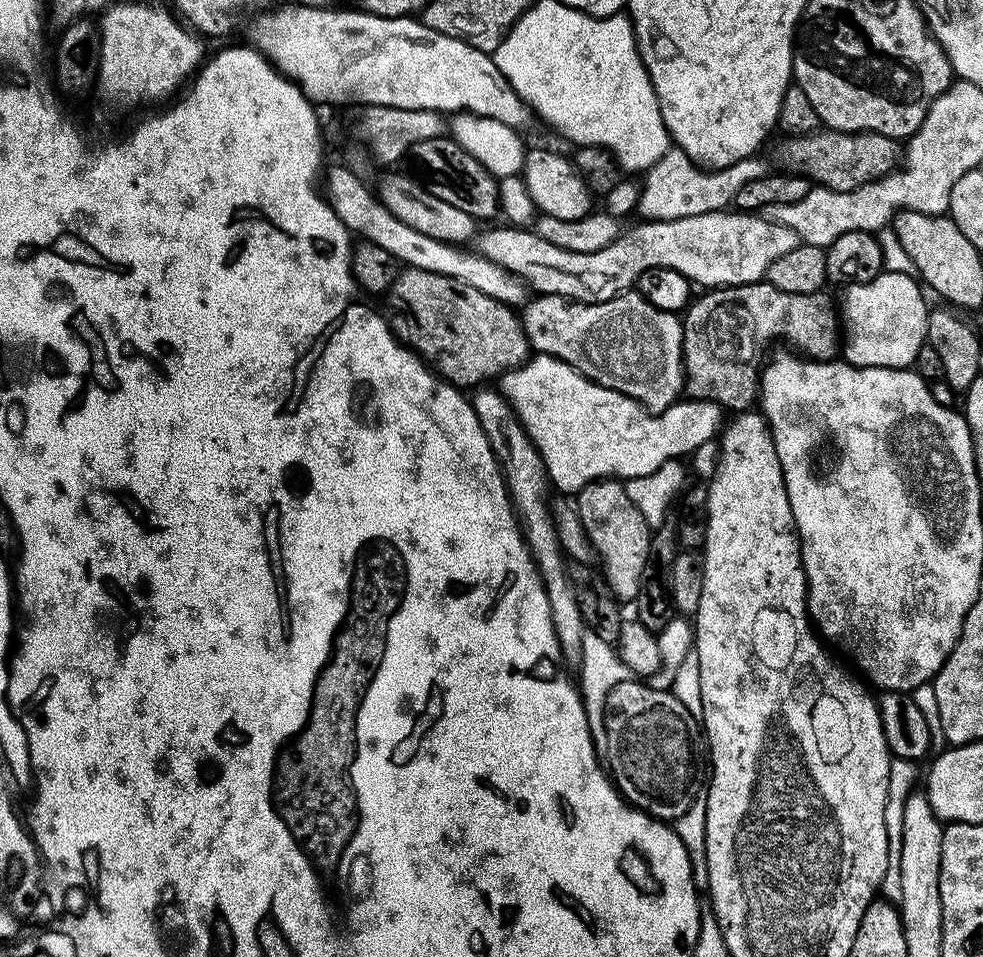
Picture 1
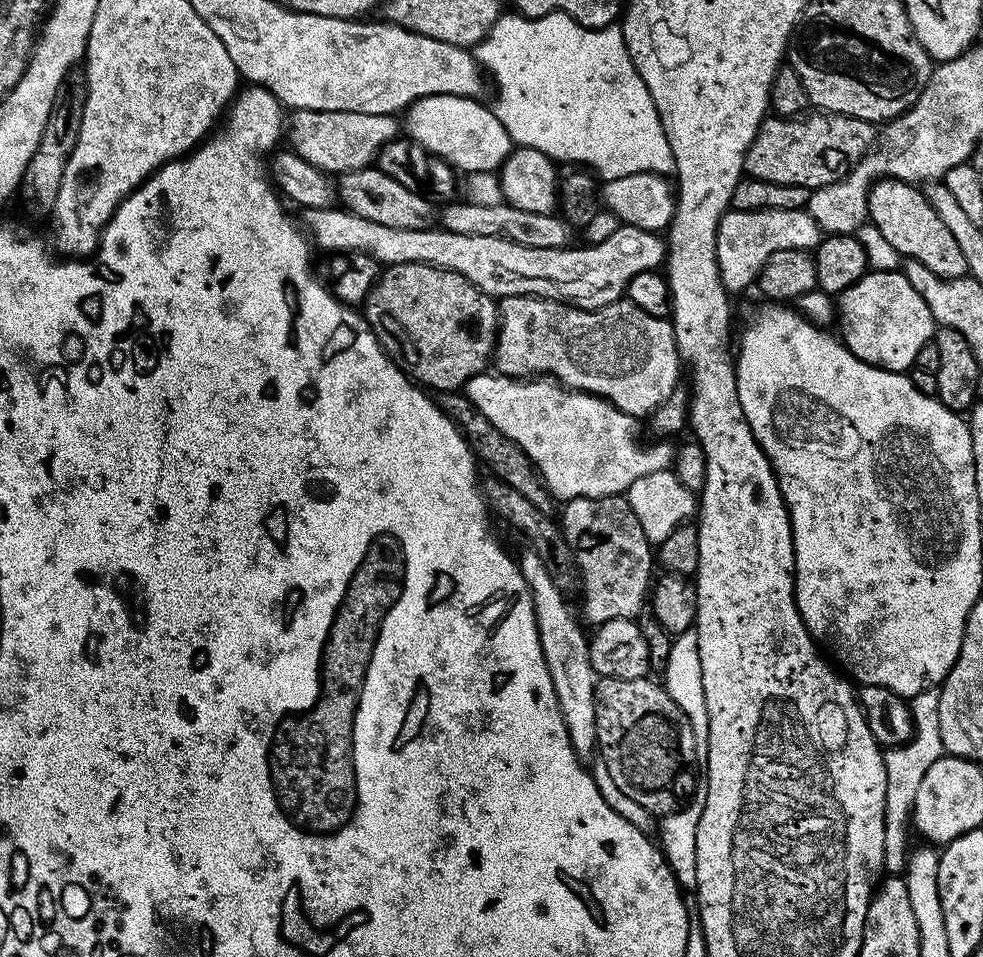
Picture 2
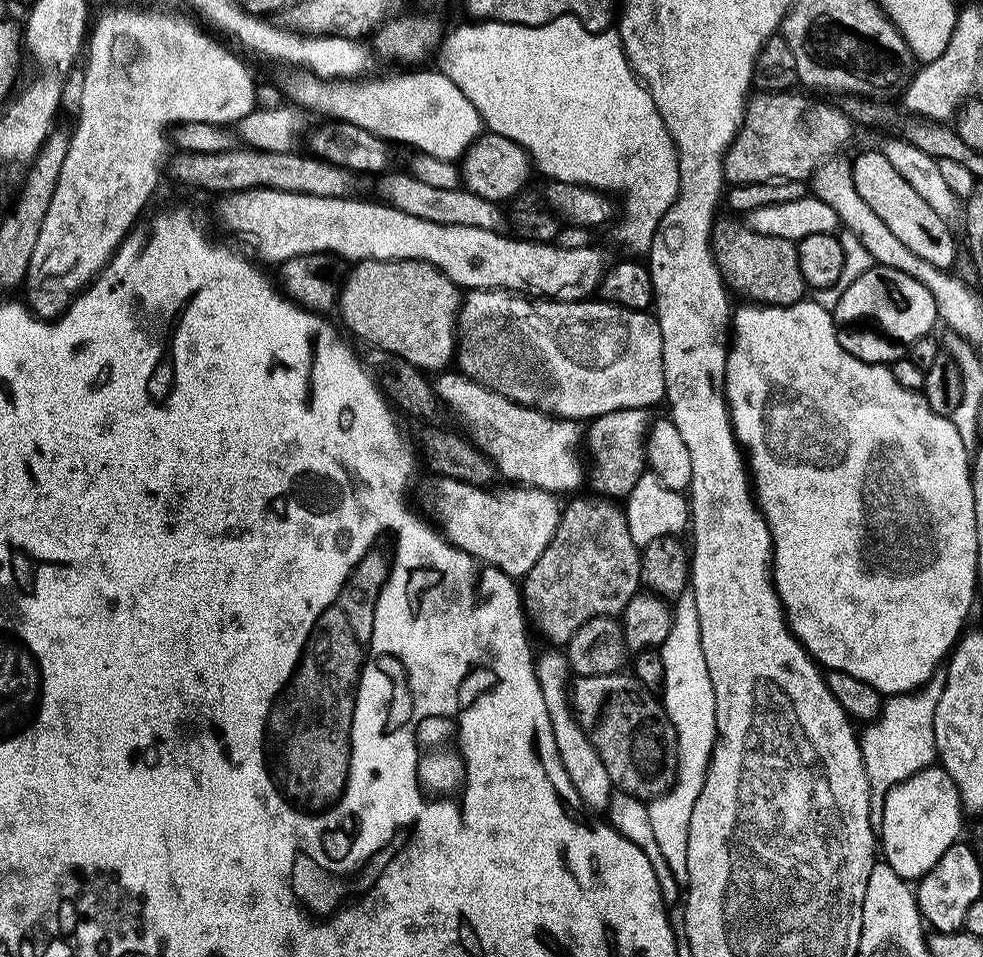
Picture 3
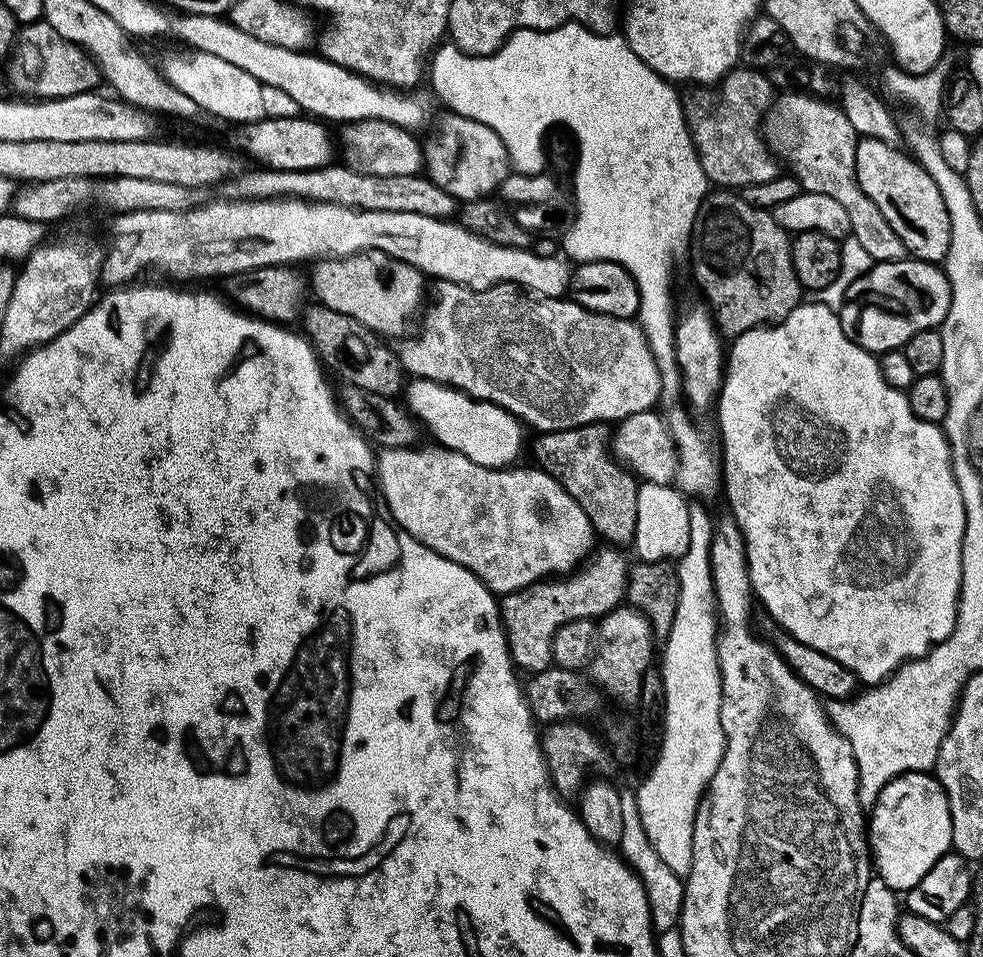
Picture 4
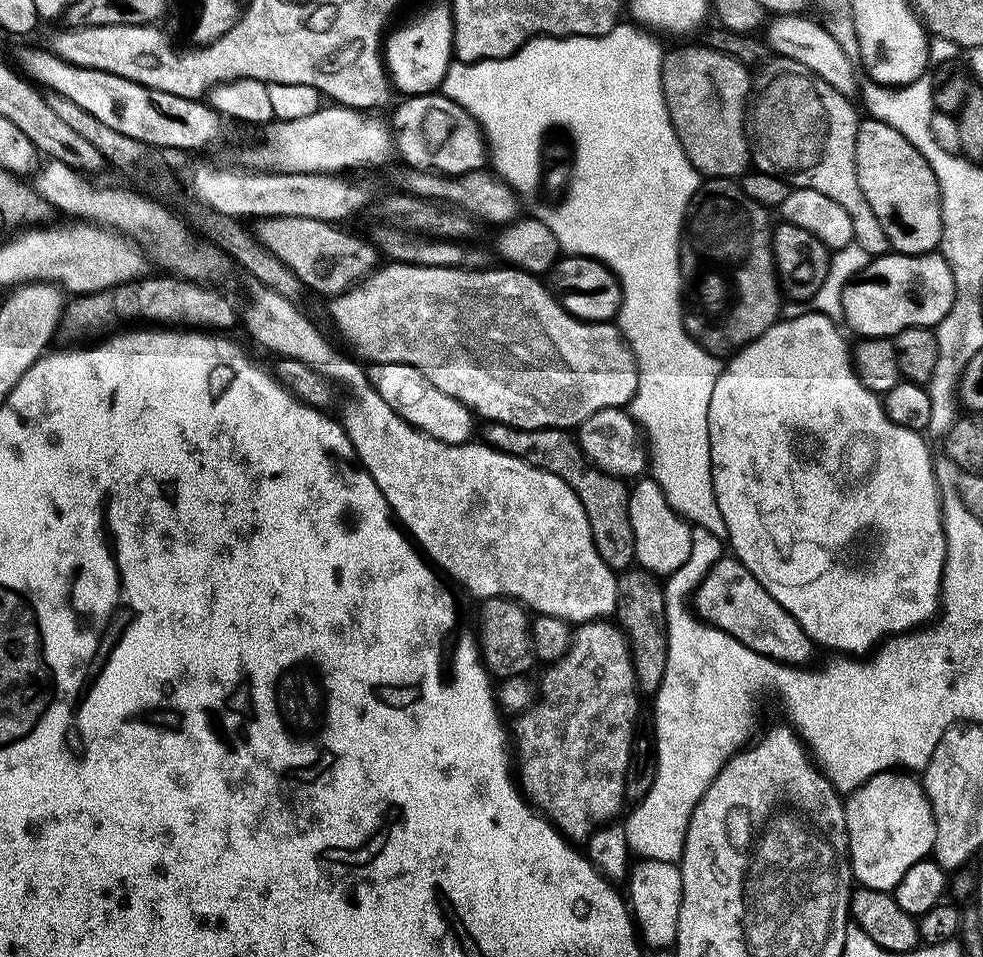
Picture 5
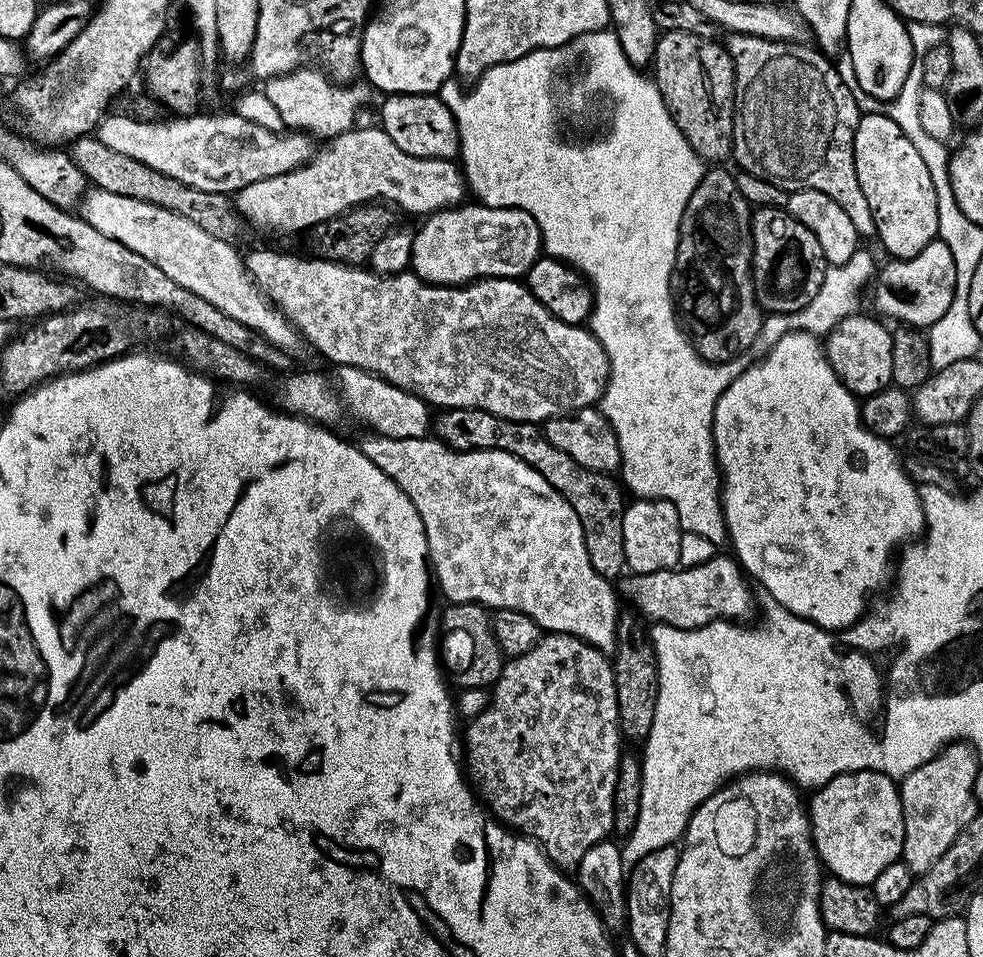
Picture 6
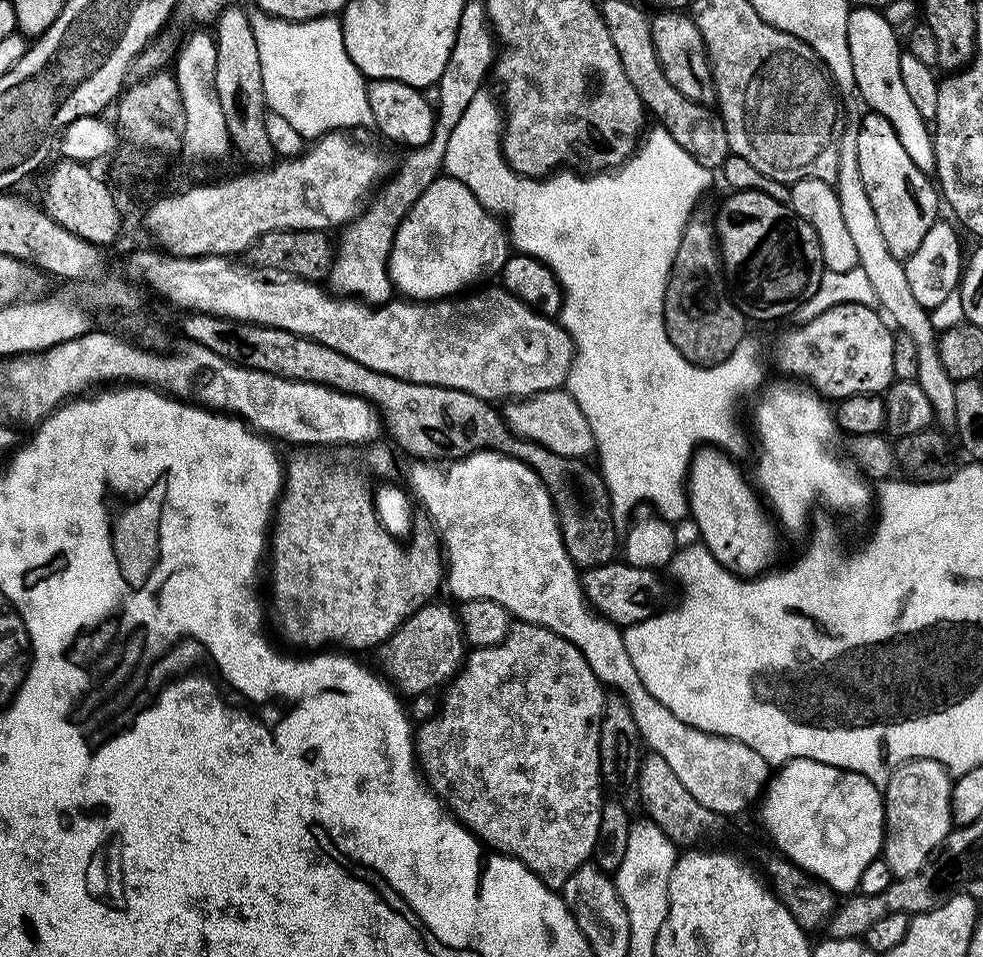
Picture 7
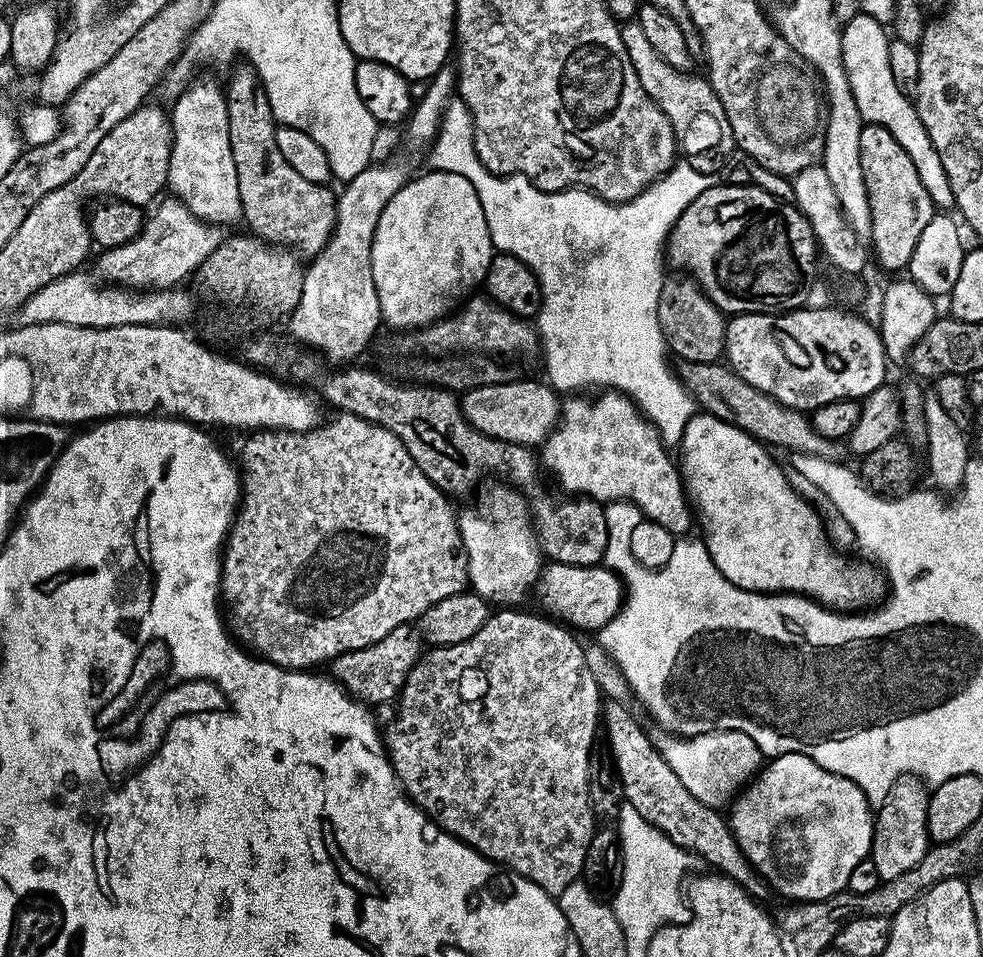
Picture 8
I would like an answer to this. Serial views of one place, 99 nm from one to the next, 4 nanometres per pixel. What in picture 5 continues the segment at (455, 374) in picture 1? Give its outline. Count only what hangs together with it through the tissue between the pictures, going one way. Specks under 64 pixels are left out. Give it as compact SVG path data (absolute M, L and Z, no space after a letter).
M266 216L255 221L254 236L262 247L272 252L301 280L309 293L318 292L323 298L340 296L348 289L359 284L378 267L378 249L371 239L363 240L352 232L343 232L343 227L326 220L298 218L297 216Z

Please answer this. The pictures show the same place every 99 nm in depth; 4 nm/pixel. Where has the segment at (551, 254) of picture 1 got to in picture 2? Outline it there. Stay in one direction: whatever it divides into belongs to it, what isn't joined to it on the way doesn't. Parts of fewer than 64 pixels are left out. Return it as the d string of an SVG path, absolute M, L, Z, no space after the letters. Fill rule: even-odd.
M329 206L327 208L309 208L303 213L303 223L308 223L307 231L310 233L311 239L316 240L324 248L332 248L333 253L338 252L365 252L370 254L375 260L379 260L381 265L387 266L390 264L405 264L406 262L418 262L419 264L433 264L439 268L445 268L451 272L462 274L462 278L466 278L470 282L474 282L474 286L478 286L487 296L493 298L503 298L505 296L538 296L542 300L558 300L566 304L573 305L578 308L601 308L607 304L613 304L614 301L621 299L628 291L628 283L634 278L634 274L642 274L659 269L666 260L666 244L663 239L655 232L647 232L633 224L621 223L618 230L614 230L614 234L610 234L610 238L606 238L606 242L598 242L597 244L588 244L584 248L576 248L577 246L569 246L567 248L554 248L552 250L538 250L530 246L520 246L518 242L510 242L506 238L498 238L497 236L483 236L482 234L458 234L457 232L449 232L443 226L429 226L427 228L391 228L390 226L382 226L378 222L370 222L366 218L362 218L358 214L345 210L340 206ZM807 207L800 208L753 208L751 210L729 210L724 213L720 219L720 225L716 231L716 261L720 267L721 277L727 281L726 287L729 293L736 294L744 288L740 280L755 281L764 269L764 264L778 250L814 250L820 244L822 239L822 229L818 222L808 213Z

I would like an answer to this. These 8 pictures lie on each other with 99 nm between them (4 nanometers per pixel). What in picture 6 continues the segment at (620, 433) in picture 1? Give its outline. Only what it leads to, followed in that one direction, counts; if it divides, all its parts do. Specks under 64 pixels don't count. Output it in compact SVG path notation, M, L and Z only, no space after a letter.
M361 368L339 369L340 380L344 383L344 400L332 389L332 384L318 372L296 372L280 384L275 403L283 411L311 420L321 426L336 426L344 416L344 408L360 424L365 424L377 436L386 438L424 438L430 432L429 405L413 392L394 386L389 380L375 376Z

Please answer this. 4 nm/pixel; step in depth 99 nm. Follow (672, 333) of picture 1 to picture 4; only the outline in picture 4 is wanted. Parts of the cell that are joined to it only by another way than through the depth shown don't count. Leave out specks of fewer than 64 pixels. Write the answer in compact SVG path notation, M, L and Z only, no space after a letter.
M441 280L435 286L437 287L436 297L433 300L431 297L419 321L419 324L421 323L420 333L413 340L406 341L398 348L401 366L409 377L449 384L451 388L462 390L467 396L473 396L475 400L489 400L491 404L505 408L511 416L516 417L529 429L536 428L537 433L557 432L597 422L619 422L625 420L630 414L649 411L655 405L652 403L661 399L660 371L654 354L646 342L646 334L640 329L635 319L614 318L606 314L591 312L582 305L575 304L570 298L533 298L521 291L515 284L495 284L493 288L467 288L449 280Z

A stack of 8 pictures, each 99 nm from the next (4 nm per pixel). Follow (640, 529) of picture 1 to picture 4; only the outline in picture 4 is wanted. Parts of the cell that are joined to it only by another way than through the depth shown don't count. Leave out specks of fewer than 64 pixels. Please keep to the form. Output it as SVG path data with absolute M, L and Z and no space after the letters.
M616 546L597 547L590 559L575 570L556 579L539 580L517 592L505 592L499 597L504 637L517 669L525 668L525 673L531 674L553 667L552 639L559 628L571 620L595 621L610 610L621 607L630 564L624 561L620 552L623 551Z

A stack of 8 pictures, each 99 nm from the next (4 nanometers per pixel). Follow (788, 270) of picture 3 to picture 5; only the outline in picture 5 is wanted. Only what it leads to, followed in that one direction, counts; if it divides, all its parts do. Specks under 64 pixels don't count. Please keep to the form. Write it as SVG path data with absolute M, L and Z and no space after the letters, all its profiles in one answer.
M705 179L703 183L701 183L700 189L692 195L691 202L688 203L688 214L684 222L684 231L680 238L680 274L684 278L684 286L686 289L684 325L688 328L689 334L692 335L711 356L721 358L731 357L733 354L739 352L741 348L745 348L750 342L757 340L762 334L766 334L766 330L770 330L770 326L774 326L781 319L782 299L780 300L780 296L782 297L782 285L776 271L776 260L772 256L774 220L771 220L768 216L771 216L769 209L763 208L758 202L754 202L754 198L746 198L746 194L735 179Z

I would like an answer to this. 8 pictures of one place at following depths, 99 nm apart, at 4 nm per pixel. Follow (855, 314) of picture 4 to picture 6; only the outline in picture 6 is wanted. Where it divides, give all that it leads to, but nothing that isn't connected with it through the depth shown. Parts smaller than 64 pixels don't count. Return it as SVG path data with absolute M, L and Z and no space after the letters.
M937 238L926 246L914 258L909 260L893 259L879 273L876 284L876 308L875 311L881 317L893 316L901 325L911 326L913 329L928 330L932 324L942 318L942 314L950 307L954 298L955 266L954 256L950 252L950 246Z

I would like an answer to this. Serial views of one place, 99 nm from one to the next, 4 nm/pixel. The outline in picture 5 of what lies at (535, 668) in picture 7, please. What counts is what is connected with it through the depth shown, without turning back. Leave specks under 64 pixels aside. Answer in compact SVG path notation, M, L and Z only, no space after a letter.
M607 619L591 620L585 624L575 625L572 633L572 641L562 654L552 664L543 669L544 677L538 680L538 699L532 707L519 713L516 720L510 724L510 740L514 745L514 760L520 763L520 772L518 768L518 787L524 793L525 800L540 813L545 816L549 822L556 827L558 831L570 842L584 842L589 836L593 836L597 830L604 827L605 824L615 821L616 815L620 812L620 807L626 803L624 787L626 786L626 766L633 763L632 757L632 735L636 732L636 711L640 708L641 697L638 695L634 662L632 661L631 646L628 643L623 629L616 622L609 622Z

